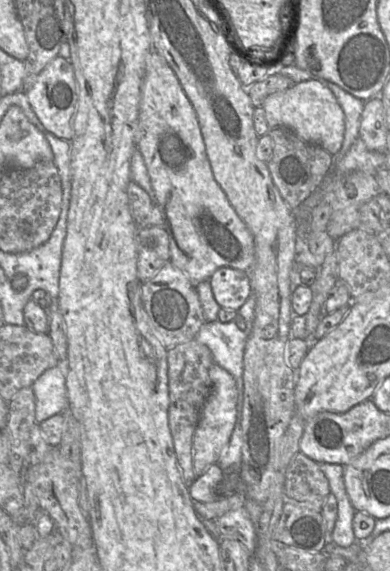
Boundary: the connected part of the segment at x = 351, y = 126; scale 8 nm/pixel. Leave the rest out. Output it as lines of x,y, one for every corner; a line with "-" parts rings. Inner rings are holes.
325,81
323,83
331,90
344,113
345,132
343,143
339,152
333,155
335,160
338,160
345,156
352,144
359,138
360,120
366,101
354,97
332,82

